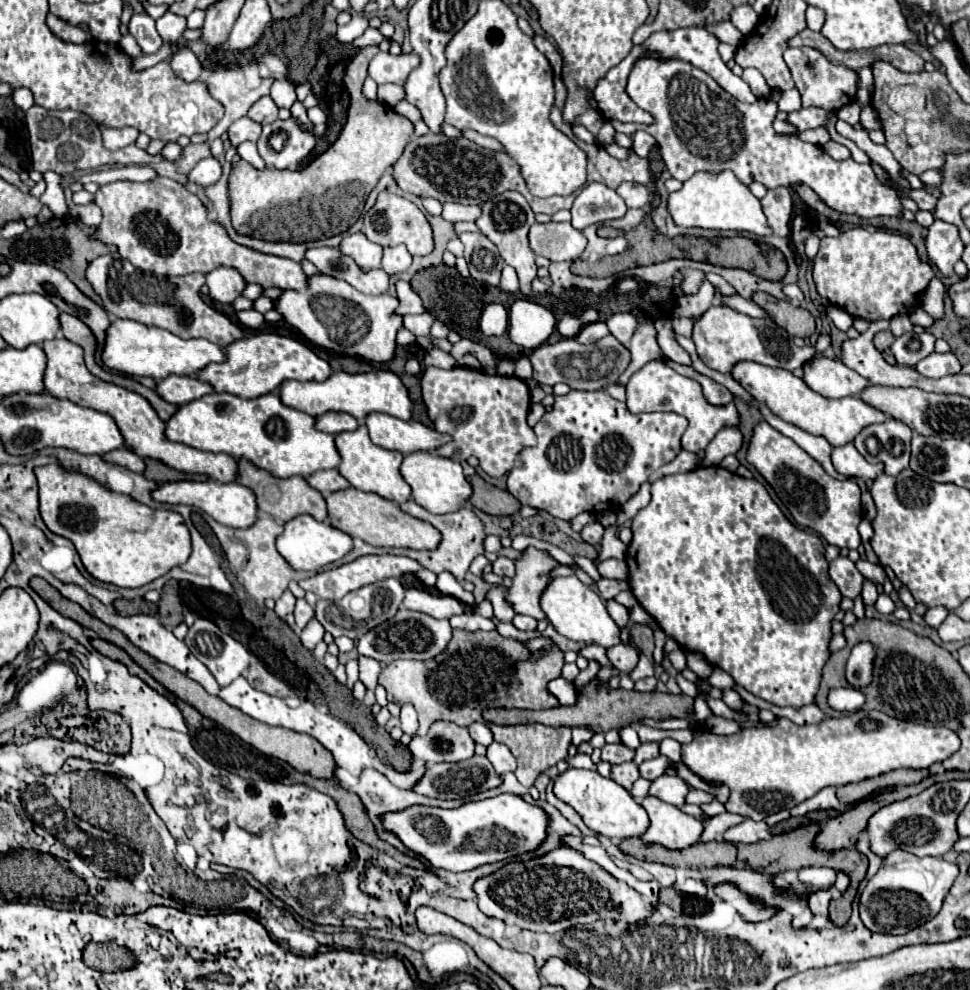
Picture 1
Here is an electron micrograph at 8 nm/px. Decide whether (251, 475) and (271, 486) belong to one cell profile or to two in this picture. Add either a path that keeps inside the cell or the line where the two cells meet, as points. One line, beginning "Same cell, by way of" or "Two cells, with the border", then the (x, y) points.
Same cell, by way of (261, 476)

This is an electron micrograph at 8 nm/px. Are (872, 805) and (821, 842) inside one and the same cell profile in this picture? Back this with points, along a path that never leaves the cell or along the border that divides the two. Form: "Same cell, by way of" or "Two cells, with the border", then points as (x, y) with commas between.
Same cell, by way of (847, 826)

